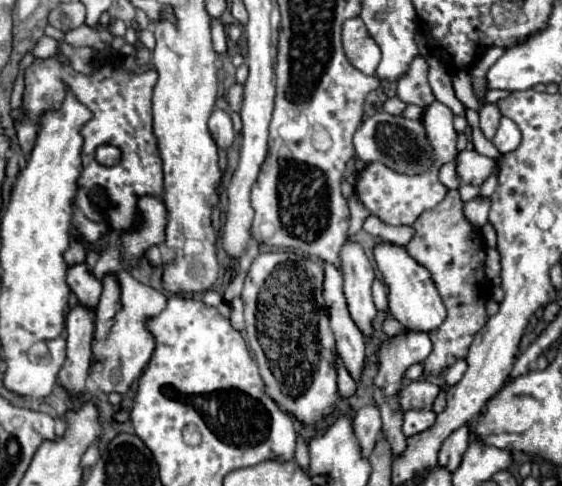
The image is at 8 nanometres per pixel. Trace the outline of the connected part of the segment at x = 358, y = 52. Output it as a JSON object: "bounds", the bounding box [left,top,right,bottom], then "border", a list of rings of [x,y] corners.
{"bounds":[343,16,379,74],"border":[[[359,16],[345,20],[343,24],[343,48],[349,62],[363,74],[373,74],[379,64],[379,48],[371,42],[367,28]]]}

